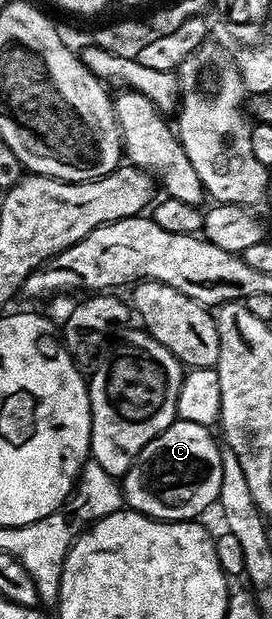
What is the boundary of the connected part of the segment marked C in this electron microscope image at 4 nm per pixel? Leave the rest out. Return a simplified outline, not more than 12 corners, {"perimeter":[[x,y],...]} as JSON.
{"perimeter":[[175,418],[121,476],[125,506],[197,520],[220,493],[222,447]]}

